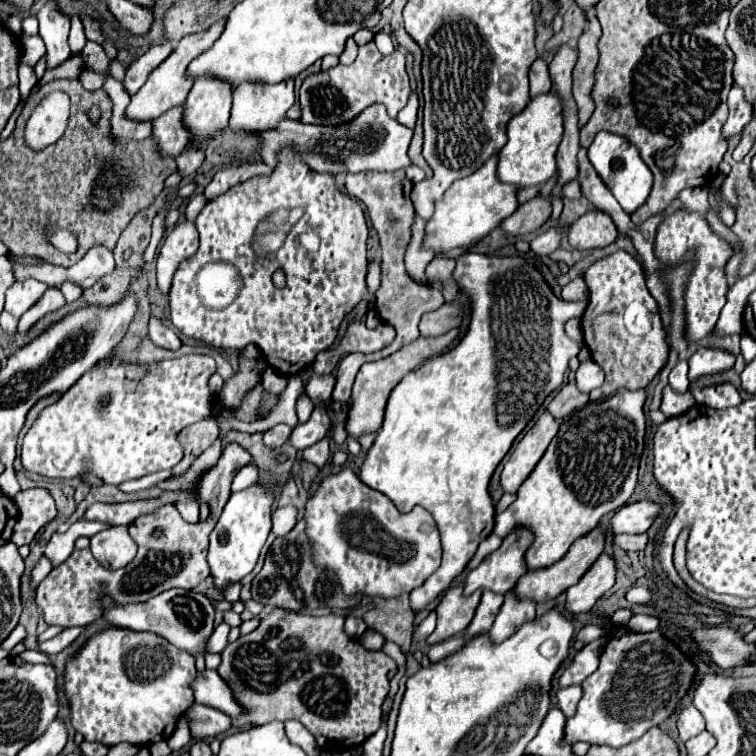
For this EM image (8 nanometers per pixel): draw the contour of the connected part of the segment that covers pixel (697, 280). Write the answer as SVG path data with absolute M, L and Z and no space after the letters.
M700 186L696 188L687 188L679 194L679 200L685 204L685 210L675 212L671 216L667 216L659 228L657 228L657 240L655 240L655 256L665 262L665 264L673 264L679 262L683 254L677 256L677 244L679 248L695 248L695 260L697 266L693 270L693 274L689 276L689 288L685 292L685 304L687 304L687 340L689 342L697 342L701 340L707 332L711 332L719 320L721 314L721 306L725 304L725 294L729 290L727 280L725 280L725 264L733 254L733 248L727 244L727 240L719 238L717 234L713 234L709 230L709 224L705 222L703 214L709 208L709 188Z

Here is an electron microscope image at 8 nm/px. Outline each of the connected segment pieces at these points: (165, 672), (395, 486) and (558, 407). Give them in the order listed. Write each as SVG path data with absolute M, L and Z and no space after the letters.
M109 628L93 636L65 670L65 694L71 704L71 724L87 742L115 746L121 742L149 746L169 740L177 720L193 704L189 682L195 658L157 634Z
M467 252L455 262L457 266L453 278L457 280L461 294L469 298L469 330L455 348L427 360L421 368L409 372L395 386L387 402L383 428L379 430L359 472L361 482L383 492L399 512L411 512L415 506L423 506L427 512L431 512L435 524L439 526L443 540L443 560L441 566L427 578L427 582L411 592L411 602L417 604L417 612L465 570L467 562L477 552L477 546L493 532L495 502L489 494L491 476L497 464L509 452L517 434L535 416L545 396L563 384L569 358L577 356L583 348L581 342L573 342L565 336L563 324L571 316L583 316L587 300L559 300L543 276L535 270L535 260L525 260L519 256L489 258L485 254Z
M567 382L565 386L561 386L555 394L555 398L551 400L551 404L547 406L547 410L555 416L555 418L563 418L567 414L571 414L573 410L579 410L587 404L589 394L577 390L575 382Z

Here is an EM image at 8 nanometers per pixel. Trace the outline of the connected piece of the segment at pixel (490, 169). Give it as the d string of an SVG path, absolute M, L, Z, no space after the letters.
M493 154L493 158L489 158L489 162L485 162L485 166L475 170L475 174L453 182L445 190L443 200L435 202L433 218L427 222L425 248L431 248L435 252L447 252L453 248L461 248L461 246L479 242L493 228L497 228L507 216L511 216L517 210L519 188L497 180L497 162L499 162L499 154Z

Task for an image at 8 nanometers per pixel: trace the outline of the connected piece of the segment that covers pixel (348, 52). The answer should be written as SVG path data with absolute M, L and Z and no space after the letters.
M351 38L351 40L347 42L347 46L345 46L345 52L339 56L339 62L341 62L341 64L351 64L355 58L357 58L357 44L355 44L355 40Z

